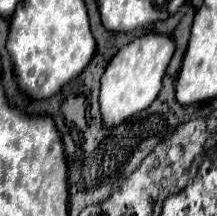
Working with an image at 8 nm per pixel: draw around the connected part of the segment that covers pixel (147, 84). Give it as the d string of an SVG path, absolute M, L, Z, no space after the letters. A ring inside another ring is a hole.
M148 33L132 43L124 45L108 63L104 75L102 75L102 87L100 87L100 111L102 111L102 125L114 125L124 119L128 119L134 113L144 111L152 105L152 101L158 97L162 89L162 77L166 73L166 67L176 51L176 43L170 35L160 33Z

